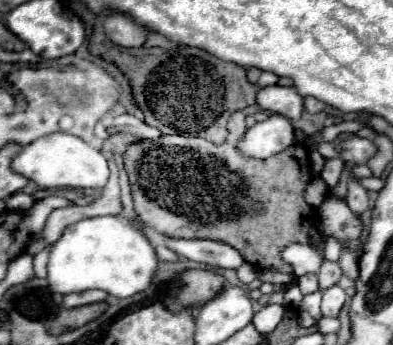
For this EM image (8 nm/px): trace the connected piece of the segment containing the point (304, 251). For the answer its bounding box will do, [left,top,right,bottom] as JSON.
[283,243,323,277]

